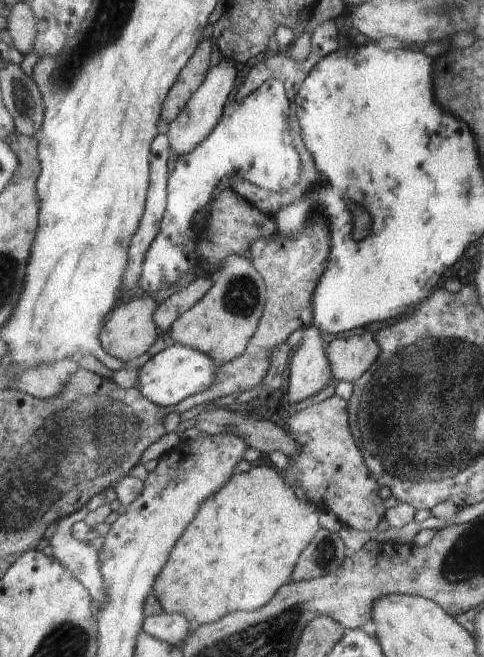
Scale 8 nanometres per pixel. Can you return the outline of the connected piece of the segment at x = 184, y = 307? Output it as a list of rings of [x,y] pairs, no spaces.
[[[195,278],[182,291],[176,291],[155,313],[155,324],[160,333],[168,332],[184,311],[188,311],[199,302],[213,286],[211,278]]]

